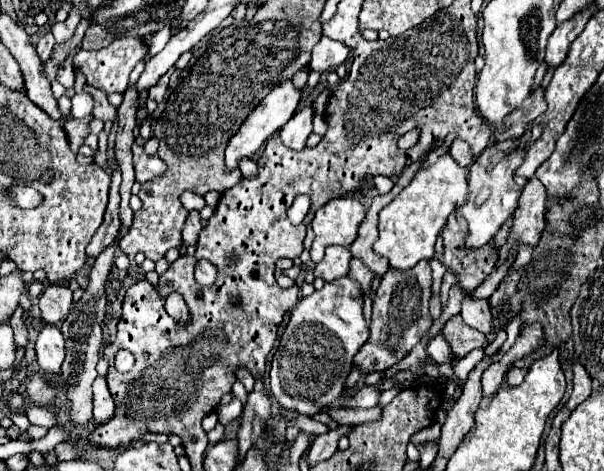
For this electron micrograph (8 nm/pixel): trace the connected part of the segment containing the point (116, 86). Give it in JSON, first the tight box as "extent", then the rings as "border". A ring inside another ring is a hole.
{"extent":[73,37,147,93],"border":[[[121,37],[111,41],[107,47],[99,51],[79,51],[73,59],[73,63],[87,75],[87,83],[95,85],[97,89],[103,89],[105,93],[125,93],[129,85],[129,75],[133,67],[147,55],[147,43],[141,37]]]}

